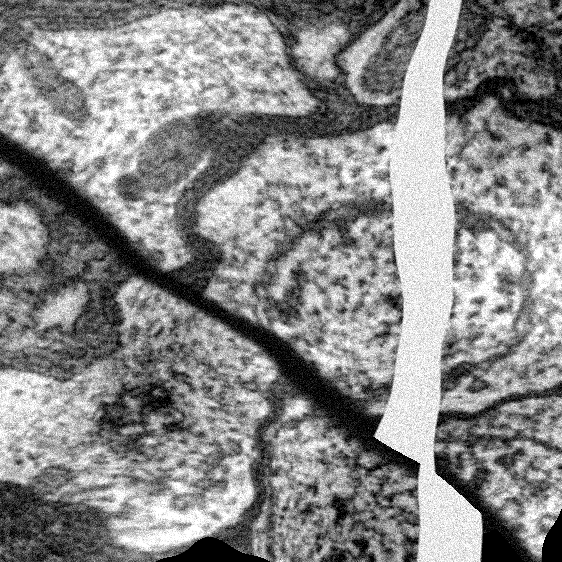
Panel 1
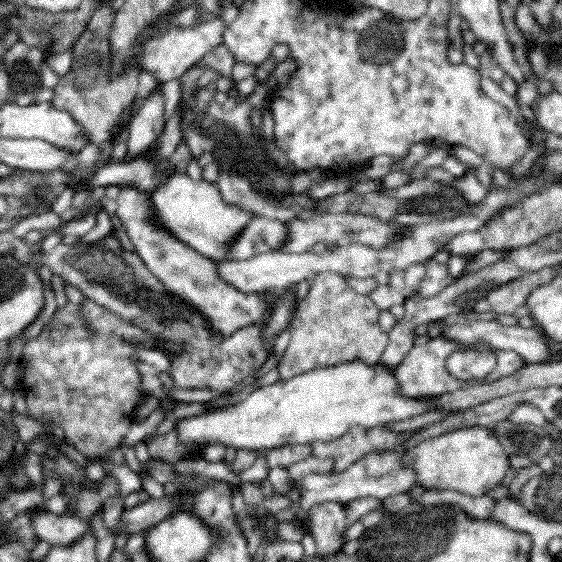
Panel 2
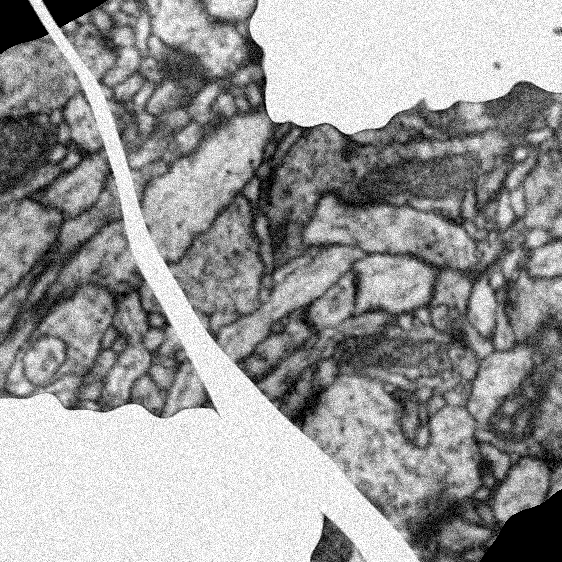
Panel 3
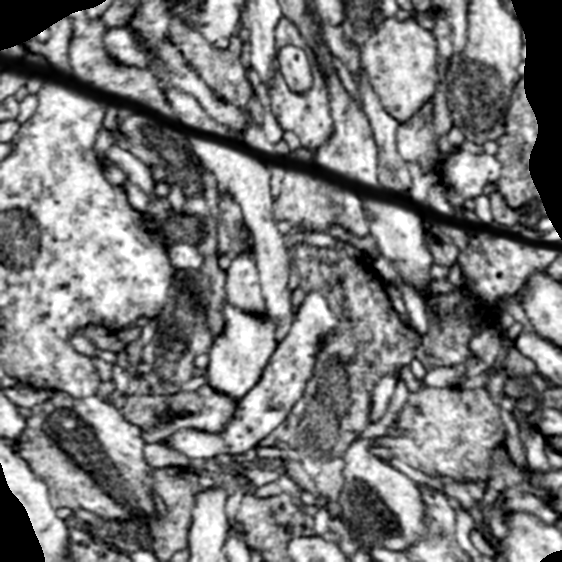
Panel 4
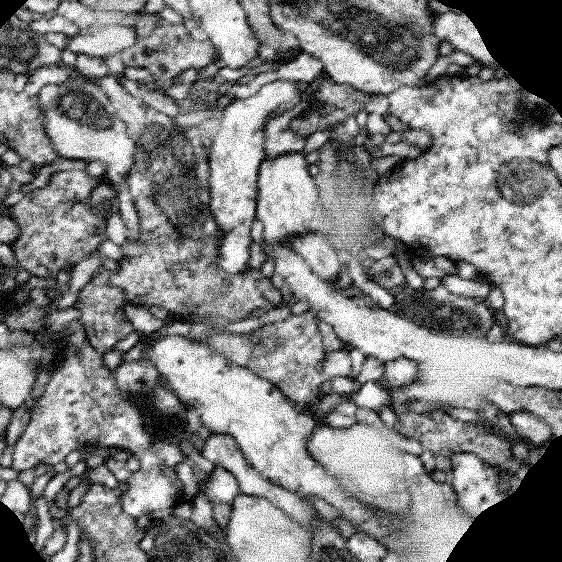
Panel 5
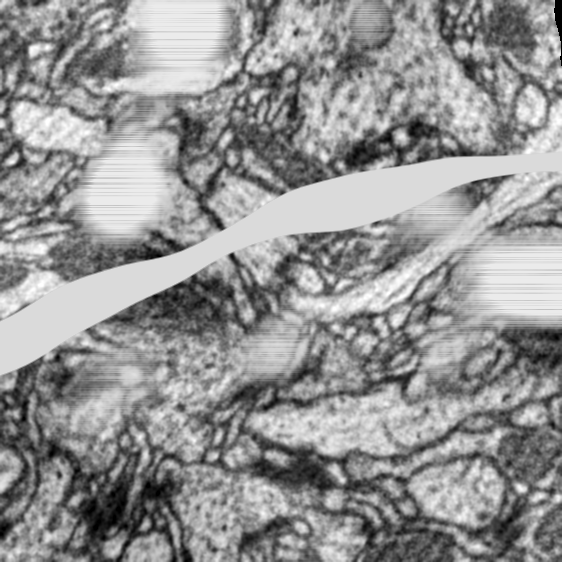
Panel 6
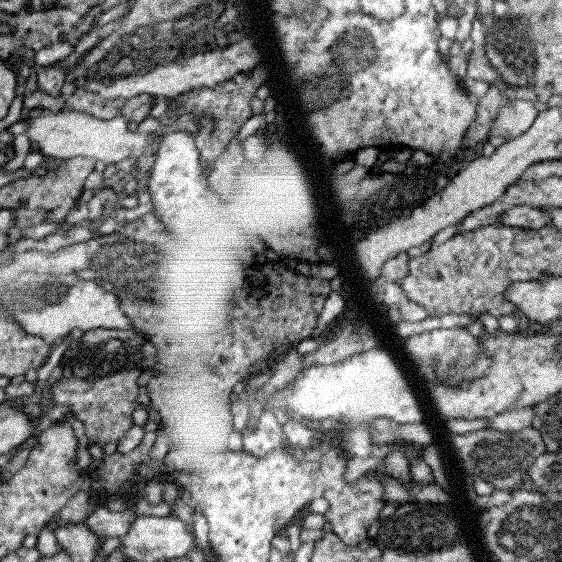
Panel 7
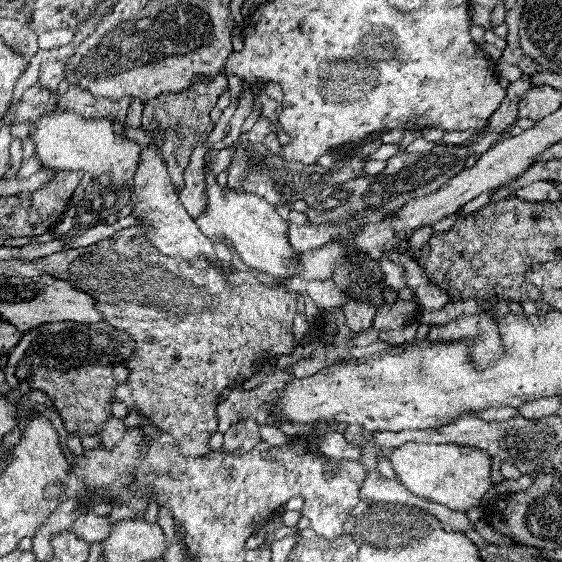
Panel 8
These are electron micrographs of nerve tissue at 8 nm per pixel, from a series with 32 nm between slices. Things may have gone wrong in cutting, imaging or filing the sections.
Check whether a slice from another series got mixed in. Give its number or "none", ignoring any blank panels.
1

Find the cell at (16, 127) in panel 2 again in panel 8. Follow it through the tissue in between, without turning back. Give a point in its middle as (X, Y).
(61, 140)

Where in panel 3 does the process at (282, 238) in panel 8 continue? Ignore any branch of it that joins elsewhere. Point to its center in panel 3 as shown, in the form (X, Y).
(399, 284)

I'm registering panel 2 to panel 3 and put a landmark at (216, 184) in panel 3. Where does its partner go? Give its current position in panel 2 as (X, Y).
(291, 401)

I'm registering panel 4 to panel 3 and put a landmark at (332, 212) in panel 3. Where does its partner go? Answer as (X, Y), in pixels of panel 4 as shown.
(326, 326)

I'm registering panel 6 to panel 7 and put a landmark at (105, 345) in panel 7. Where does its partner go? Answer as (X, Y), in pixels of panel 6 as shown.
(78, 369)

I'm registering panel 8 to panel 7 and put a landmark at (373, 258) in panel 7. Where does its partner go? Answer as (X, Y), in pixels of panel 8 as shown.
(398, 233)

